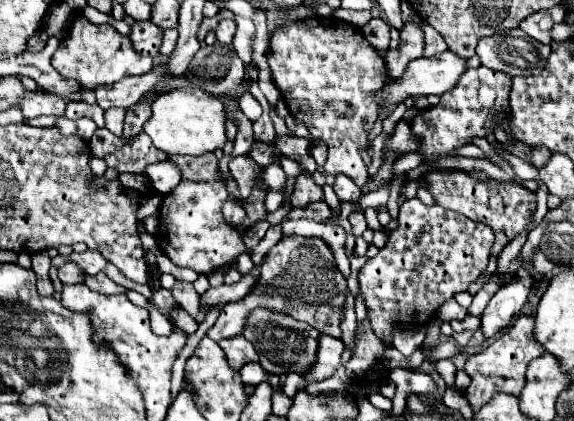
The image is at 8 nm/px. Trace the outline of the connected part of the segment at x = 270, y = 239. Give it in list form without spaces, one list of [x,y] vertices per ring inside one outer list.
[[[280,224],[278,226],[272,226],[272,228],[268,228],[268,232],[266,232],[266,236],[264,236],[264,240],[254,248],[254,256],[252,256],[252,262],[254,262],[254,266],[260,266],[260,262],[262,262],[262,256],[276,244],[280,240]]]

